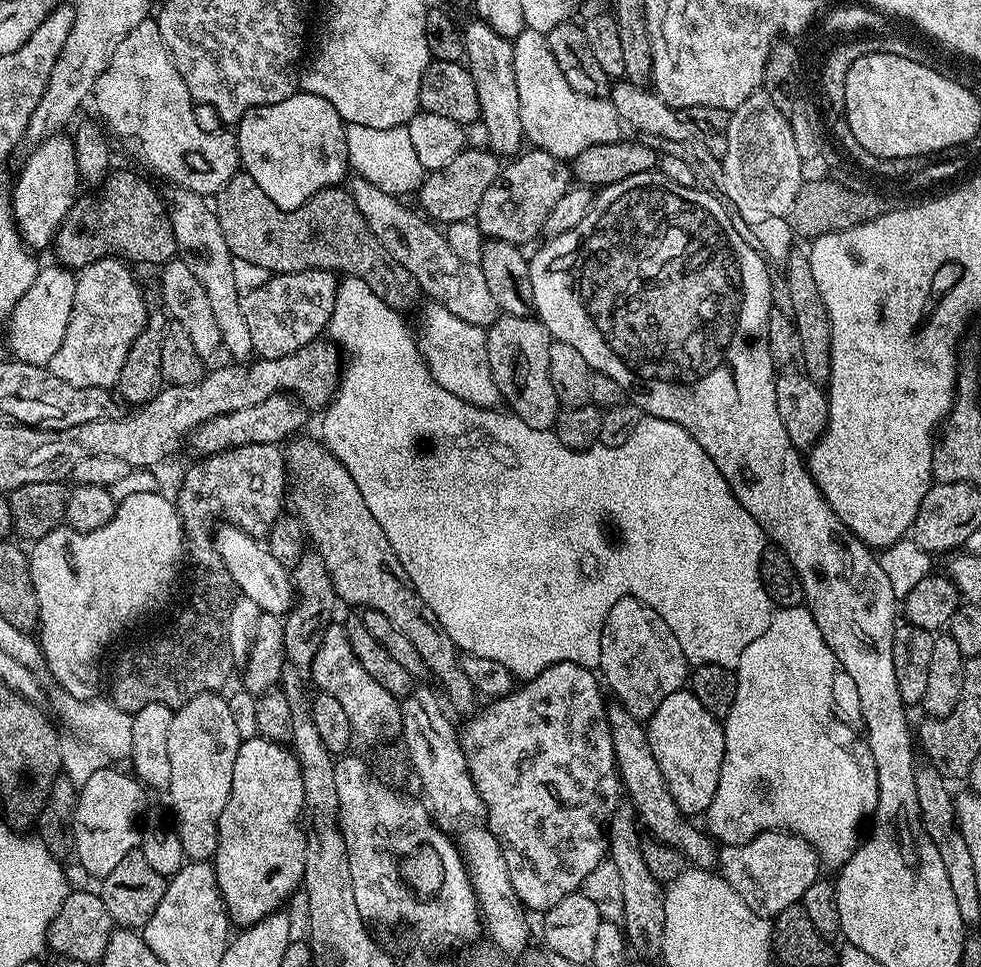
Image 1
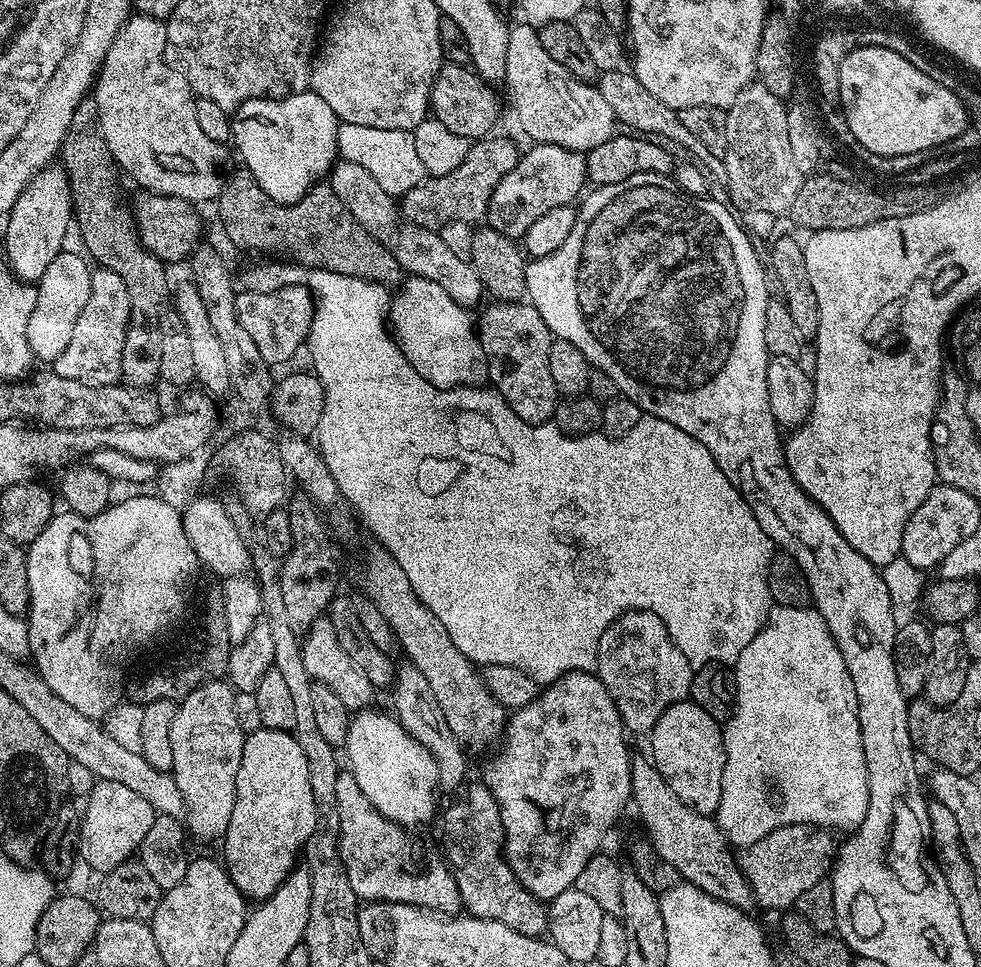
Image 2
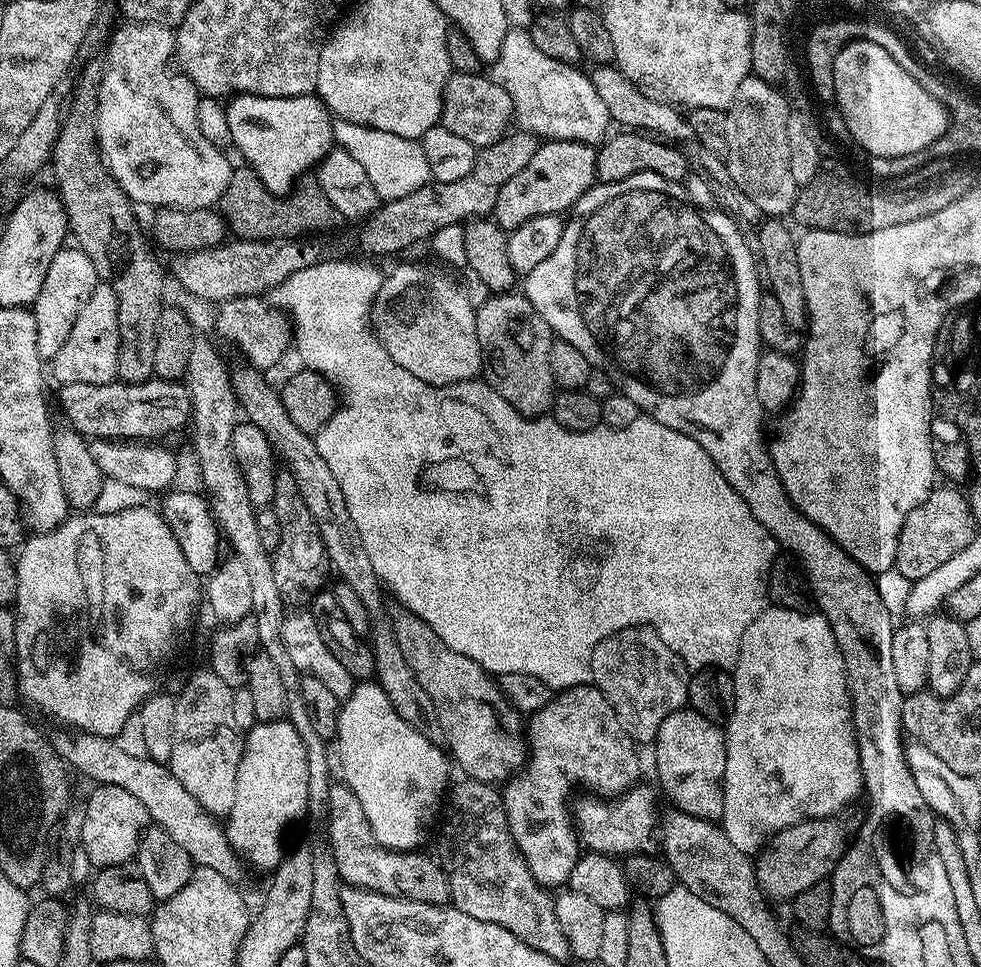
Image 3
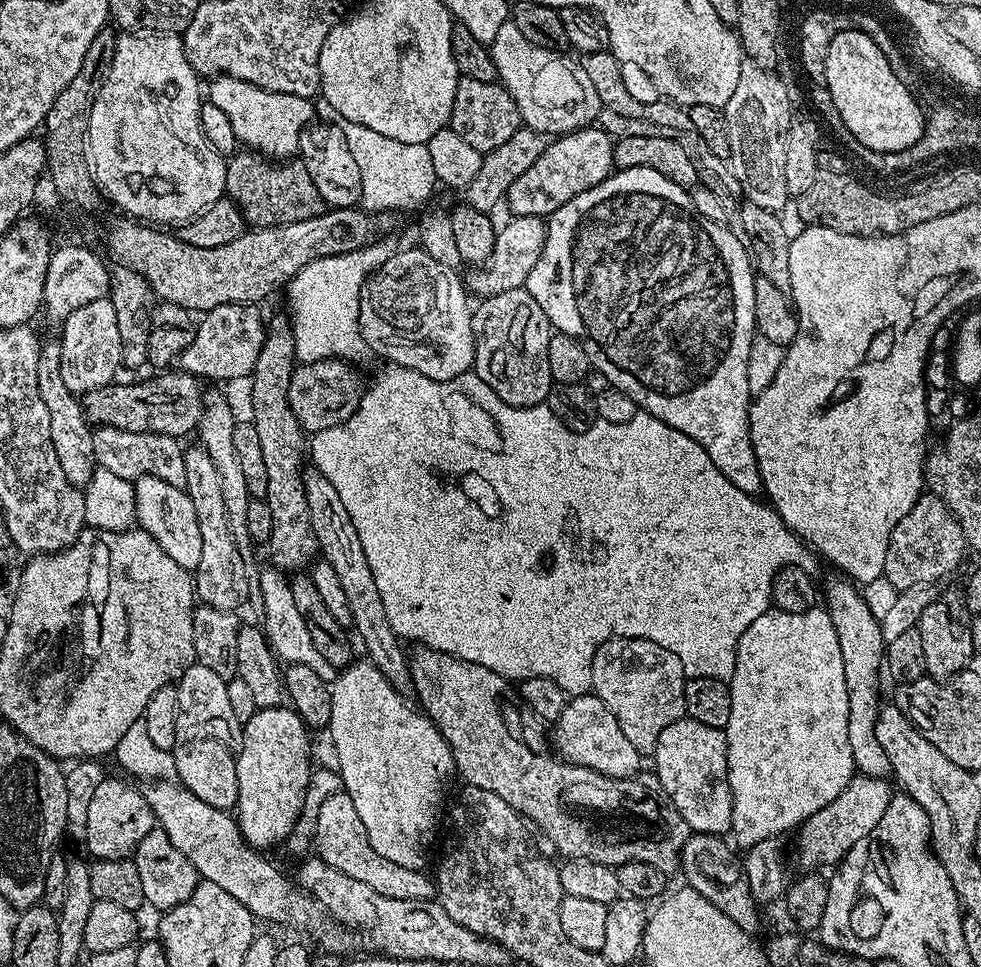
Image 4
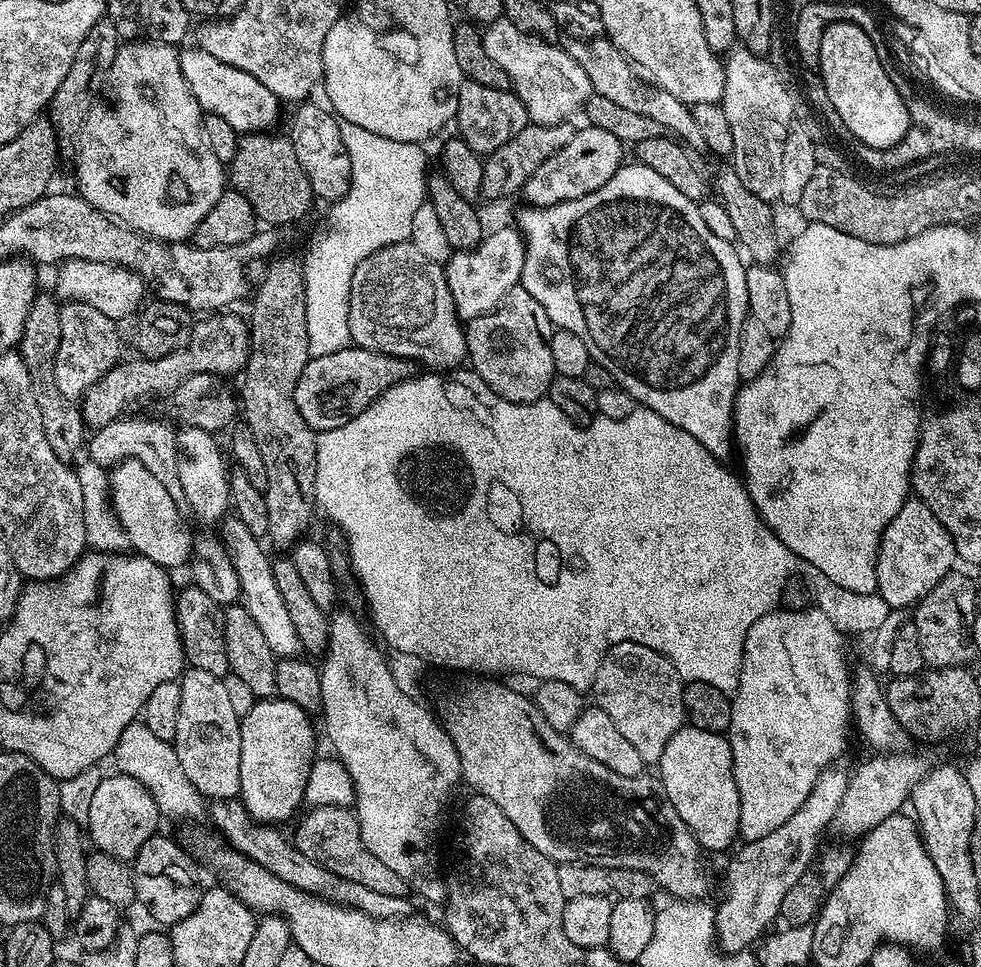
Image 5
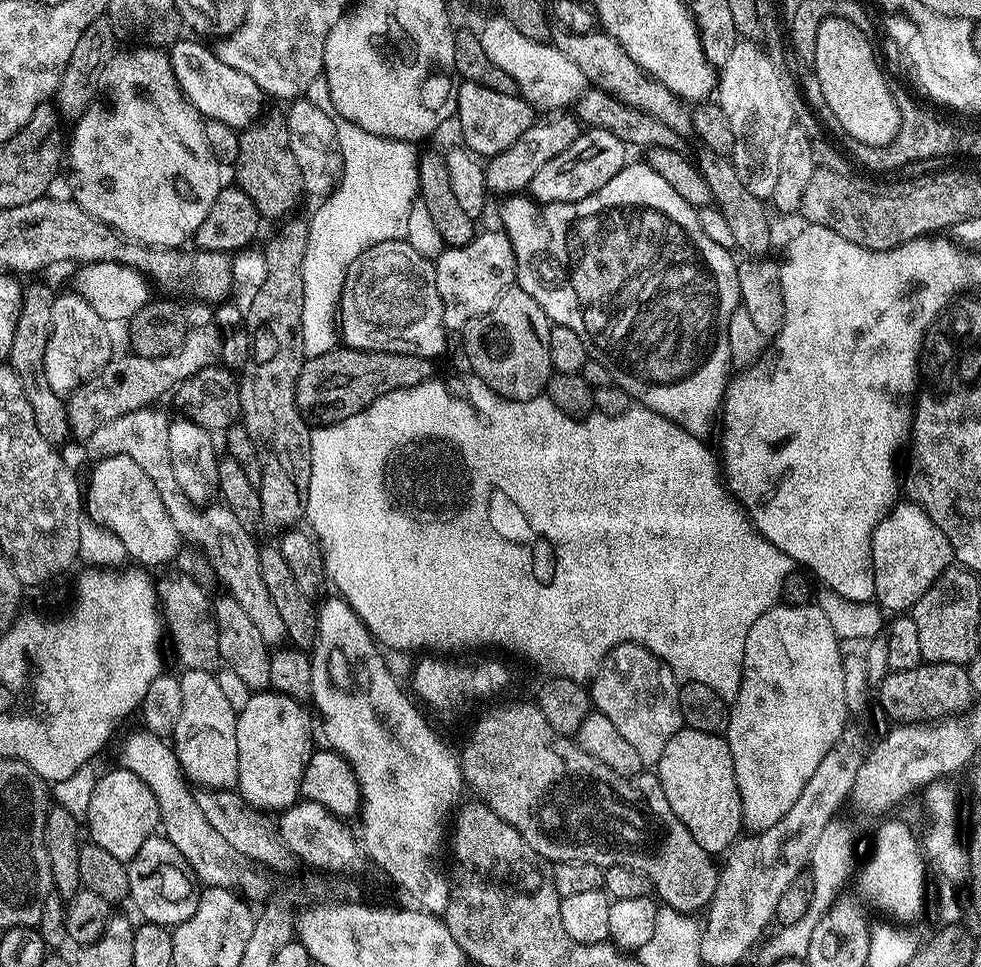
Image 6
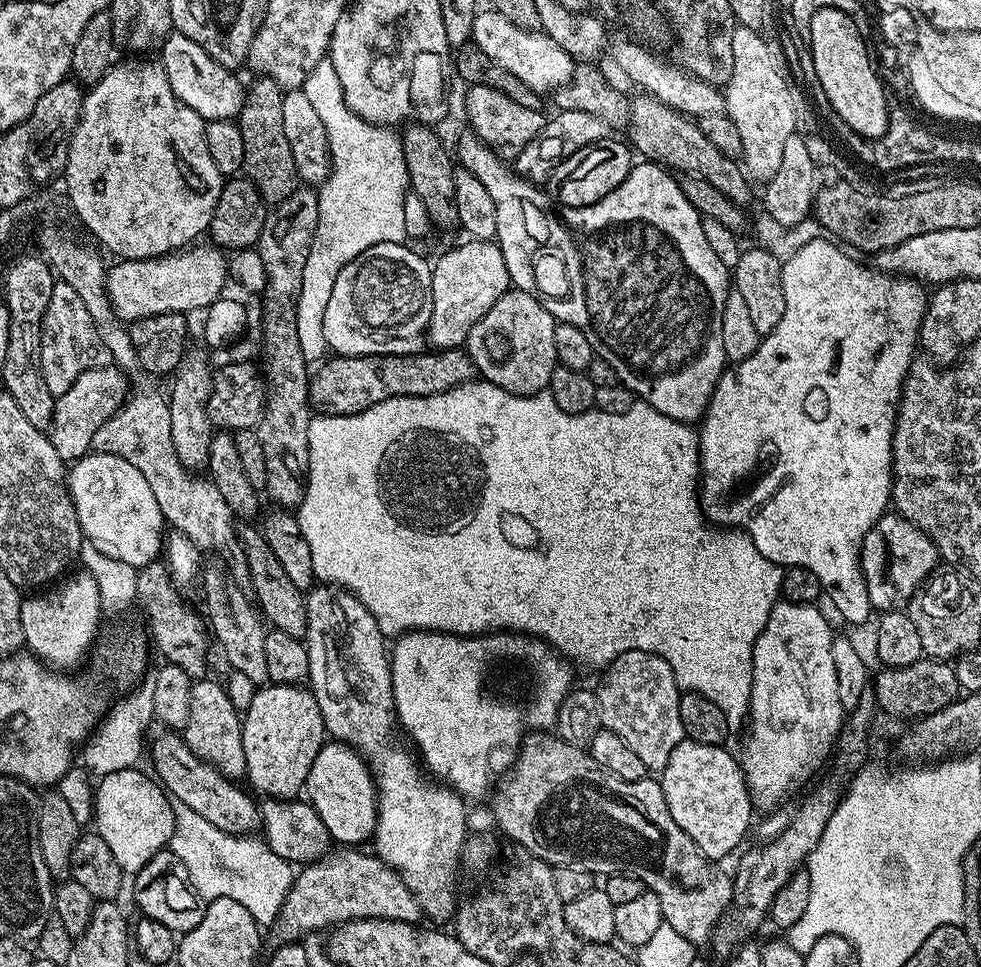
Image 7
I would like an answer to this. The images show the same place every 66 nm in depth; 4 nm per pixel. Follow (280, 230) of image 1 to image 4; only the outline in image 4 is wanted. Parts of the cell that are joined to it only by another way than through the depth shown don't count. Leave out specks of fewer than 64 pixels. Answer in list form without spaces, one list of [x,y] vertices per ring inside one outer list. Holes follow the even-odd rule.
[[[240,150],[227,157],[226,163],[228,169],[224,190],[227,199],[238,205],[249,225],[289,224],[319,216],[325,211],[326,205],[318,194],[318,186],[310,182],[310,174],[299,158],[289,159],[277,166],[258,152]]]

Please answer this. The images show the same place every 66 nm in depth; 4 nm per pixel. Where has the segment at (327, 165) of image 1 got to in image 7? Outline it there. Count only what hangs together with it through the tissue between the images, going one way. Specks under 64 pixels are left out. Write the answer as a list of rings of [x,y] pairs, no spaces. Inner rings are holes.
[[[173,31],[172,35],[165,38],[158,49],[159,63],[164,65],[166,78],[170,78],[170,90],[190,110],[194,110],[205,122],[210,120],[236,120],[244,105],[245,85],[240,85],[240,80],[229,68],[224,68],[198,42],[190,42],[181,32]]]

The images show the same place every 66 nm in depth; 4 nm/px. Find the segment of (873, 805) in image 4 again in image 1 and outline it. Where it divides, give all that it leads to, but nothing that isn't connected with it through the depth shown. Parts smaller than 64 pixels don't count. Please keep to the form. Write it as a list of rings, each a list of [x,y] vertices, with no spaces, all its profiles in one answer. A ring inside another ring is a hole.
[[[769,830],[744,844],[729,844],[718,852],[718,872],[760,916],[775,918],[786,906],[799,904],[821,875],[822,865],[812,843],[787,830]]]

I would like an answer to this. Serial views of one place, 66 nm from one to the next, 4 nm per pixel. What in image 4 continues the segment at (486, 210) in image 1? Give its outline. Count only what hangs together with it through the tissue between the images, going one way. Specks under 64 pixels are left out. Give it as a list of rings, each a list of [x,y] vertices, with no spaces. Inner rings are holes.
[[[599,126],[579,128],[577,132],[566,132],[555,137],[546,146],[546,150],[542,150],[542,158],[538,158],[538,162],[534,162],[534,166],[530,166],[530,170],[525,170],[510,186],[506,197],[506,208],[508,204],[509,213],[513,217],[534,215],[547,218],[551,216],[554,210],[566,206],[566,202],[575,200],[578,194],[601,184],[614,171],[612,162],[613,143],[613,138]]]

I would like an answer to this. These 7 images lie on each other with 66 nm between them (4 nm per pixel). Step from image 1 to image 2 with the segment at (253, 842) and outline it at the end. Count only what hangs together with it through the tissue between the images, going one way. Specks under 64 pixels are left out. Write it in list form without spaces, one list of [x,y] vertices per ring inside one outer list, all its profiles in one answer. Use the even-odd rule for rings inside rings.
[[[258,729],[244,737],[242,762],[238,766],[238,782],[234,798],[234,814],[230,814],[230,826],[226,826],[222,837],[224,856],[222,863],[228,869],[234,886],[249,901],[263,902],[274,894],[293,868],[304,844],[318,828],[318,811],[310,790],[310,773],[307,760],[292,732]]]

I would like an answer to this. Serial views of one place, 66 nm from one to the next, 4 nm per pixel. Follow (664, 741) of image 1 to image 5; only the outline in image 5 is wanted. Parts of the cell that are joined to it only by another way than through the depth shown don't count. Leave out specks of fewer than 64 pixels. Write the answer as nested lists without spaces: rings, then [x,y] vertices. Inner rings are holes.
[[[685,726],[666,742],[658,765],[658,779],[670,806],[694,834],[701,849],[724,852],[740,835],[740,799],[734,782],[732,751],[727,735]]]

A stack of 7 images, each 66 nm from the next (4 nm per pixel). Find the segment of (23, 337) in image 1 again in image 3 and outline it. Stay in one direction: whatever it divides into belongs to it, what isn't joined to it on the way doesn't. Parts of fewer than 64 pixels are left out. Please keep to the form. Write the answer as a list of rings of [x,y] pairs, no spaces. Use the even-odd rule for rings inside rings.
[[[65,246],[54,254],[54,262],[50,262],[50,270],[46,270],[46,282],[42,282],[40,297],[34,305],[41,361],[51,361],[58,350],[62,350],[66,338],[70,338],[70,330],[74,330],[78,314],[82,314],[82,306],[90,302],[90,294],[94,294],[97,283],[94,265],[80,248]]]

